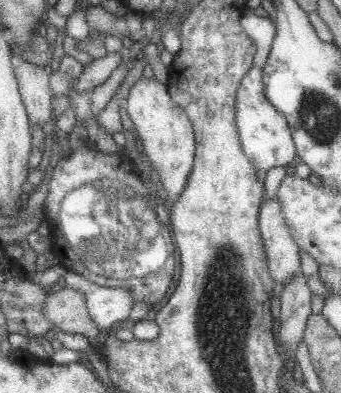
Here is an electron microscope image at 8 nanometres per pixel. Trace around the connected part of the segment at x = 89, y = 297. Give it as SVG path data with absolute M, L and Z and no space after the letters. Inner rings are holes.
M70 271L66 272L63 279L65 286L84 294L88 316L94 320L99 330L112 326L114 322L126 320L135 303L130 284L126 288L102 286Z

